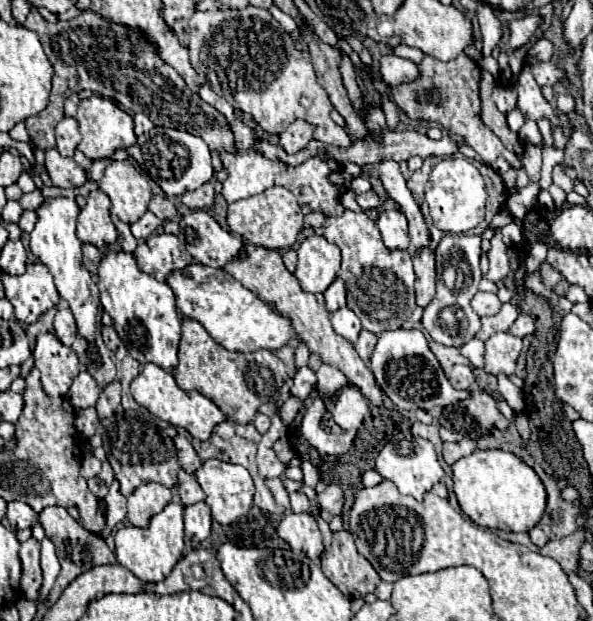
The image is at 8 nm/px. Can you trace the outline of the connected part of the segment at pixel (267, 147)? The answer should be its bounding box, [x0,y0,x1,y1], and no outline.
[256,131,446,165]

